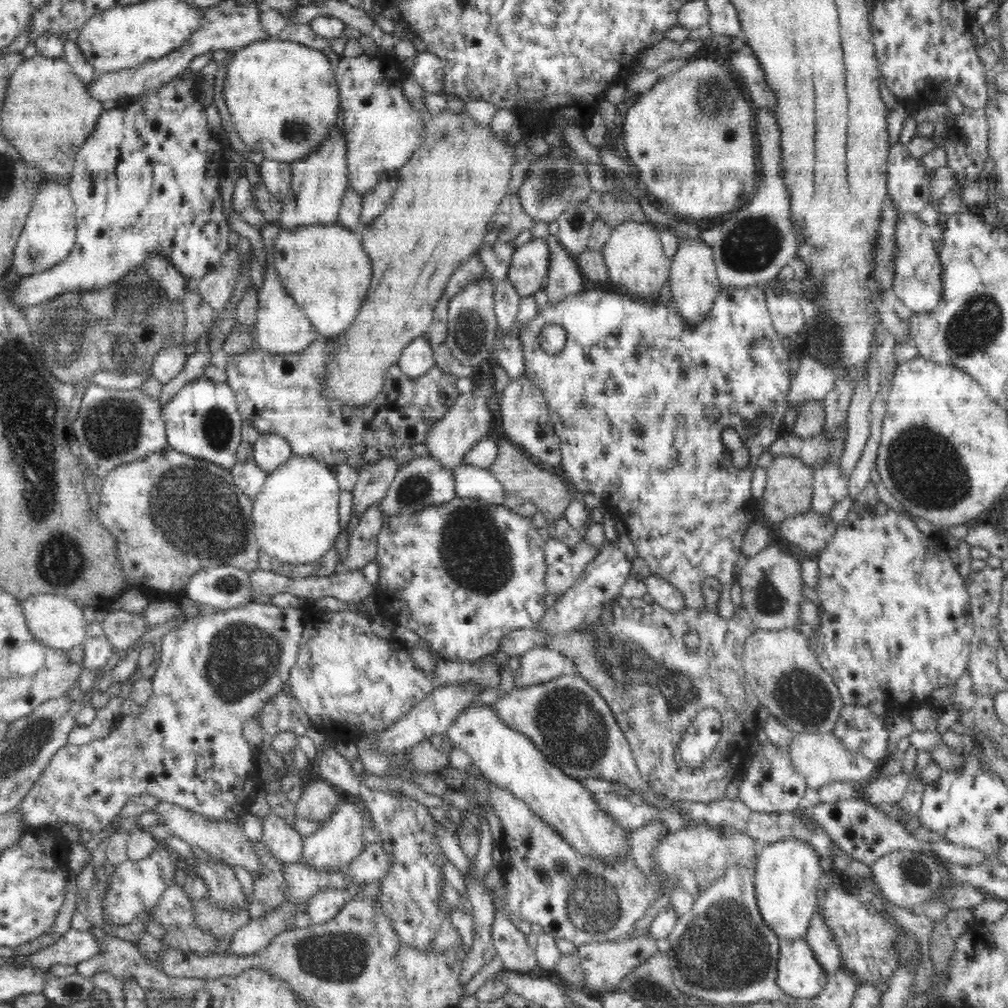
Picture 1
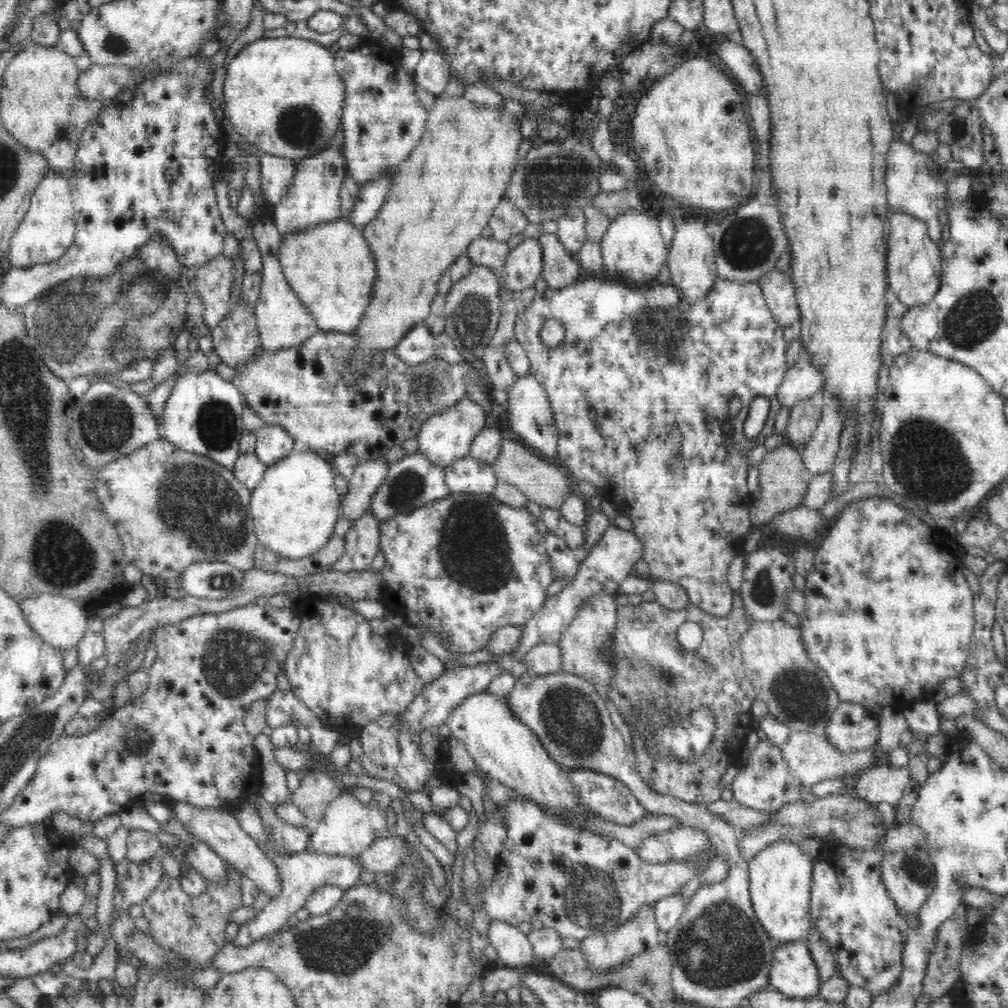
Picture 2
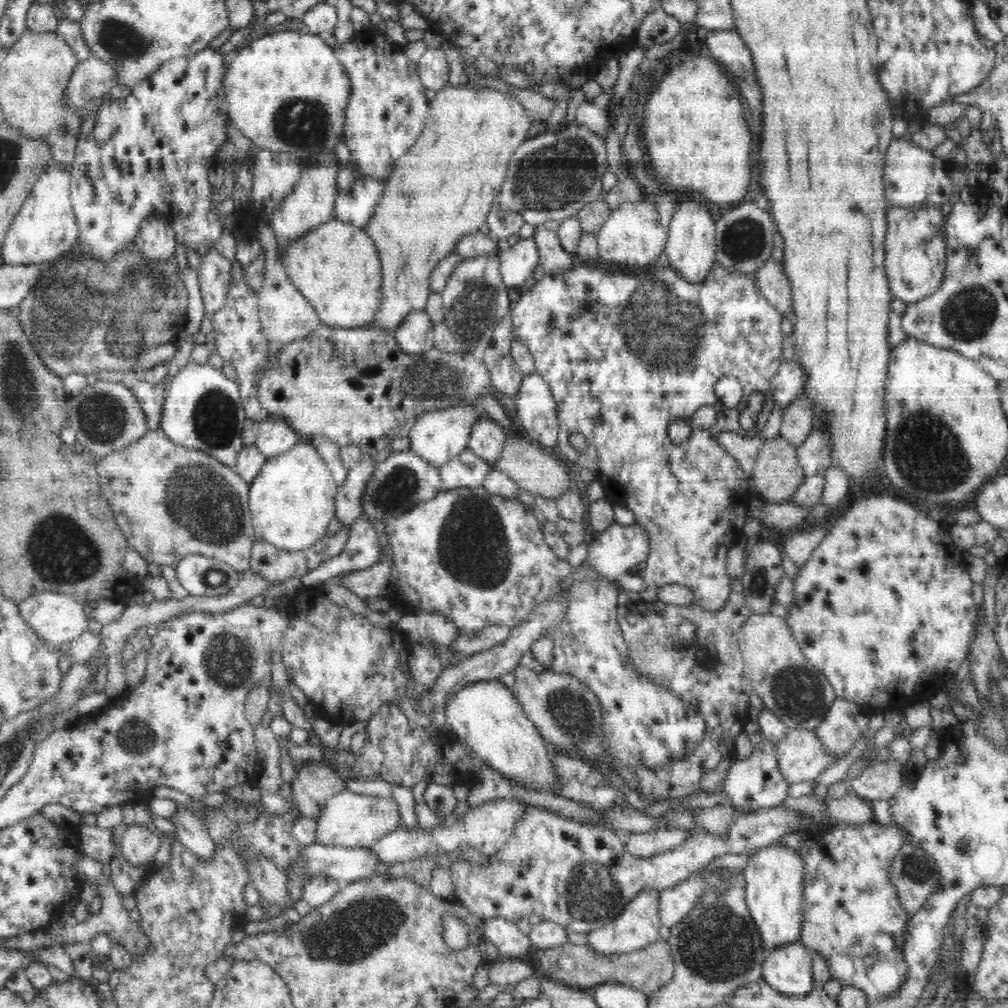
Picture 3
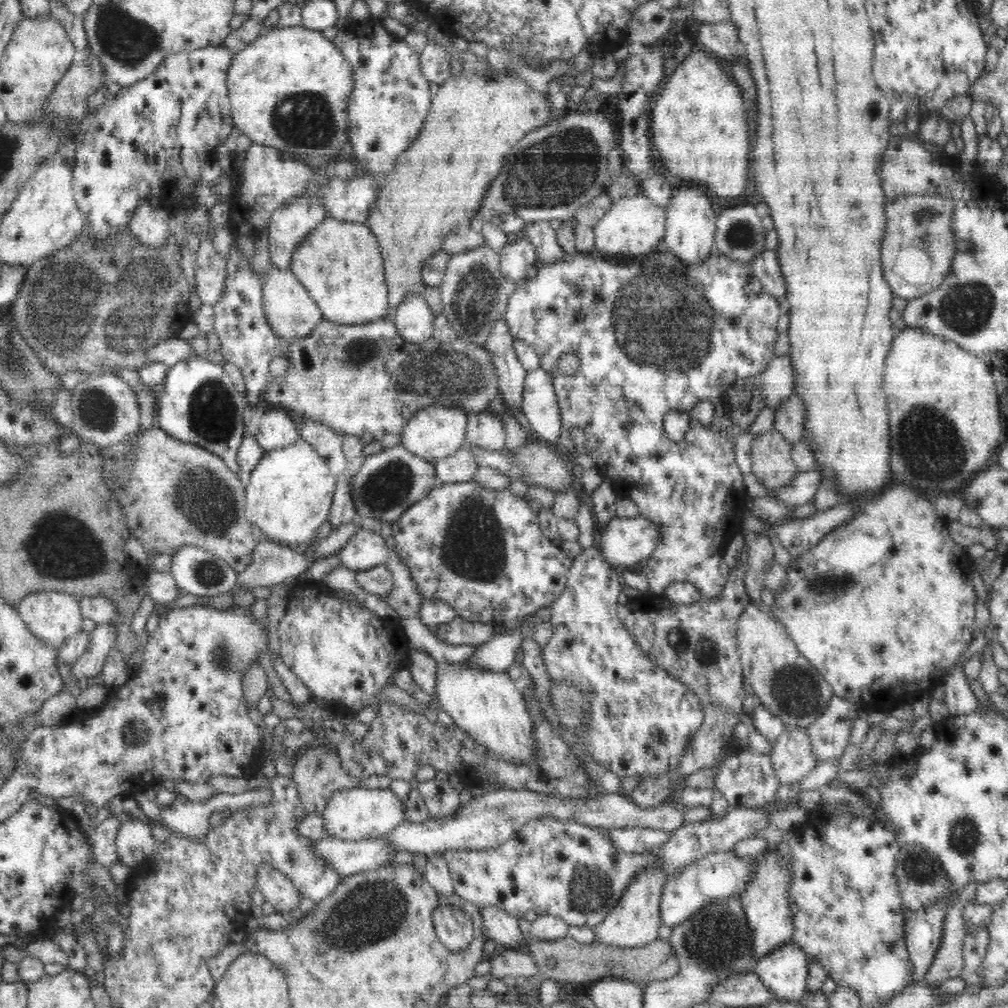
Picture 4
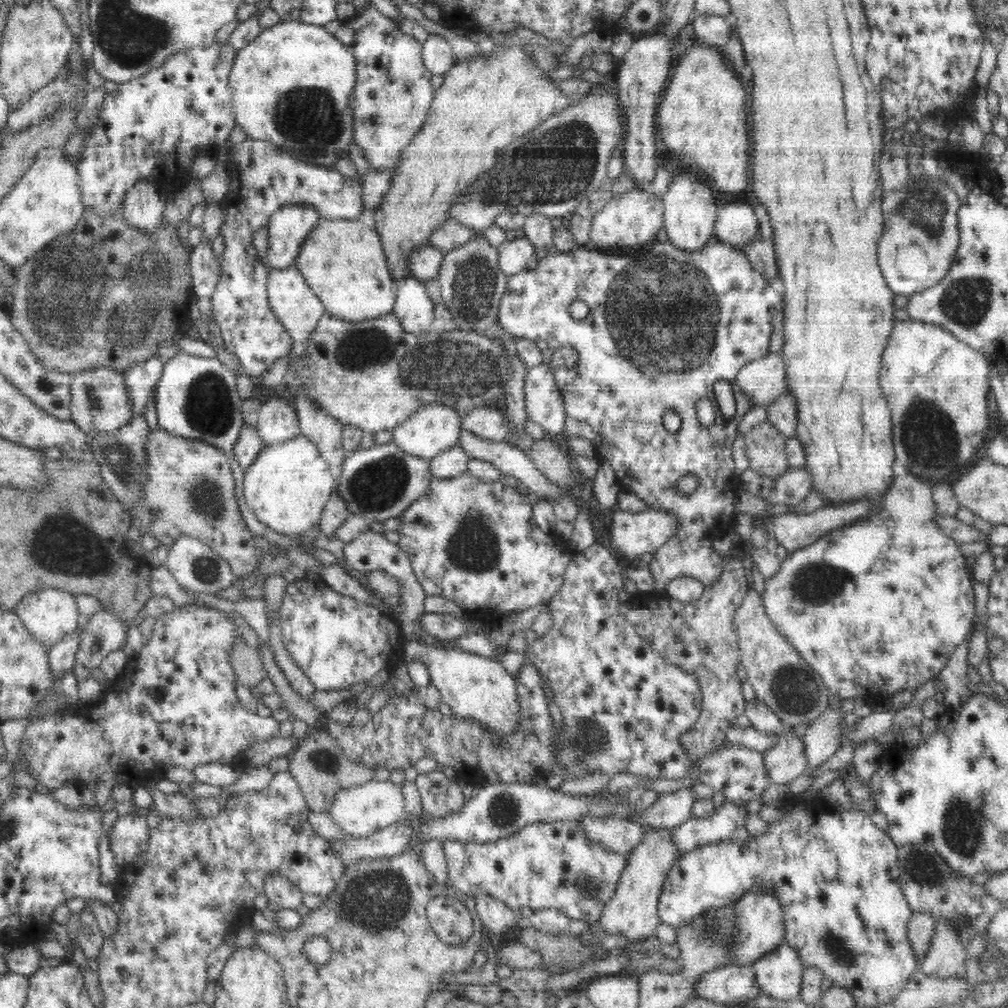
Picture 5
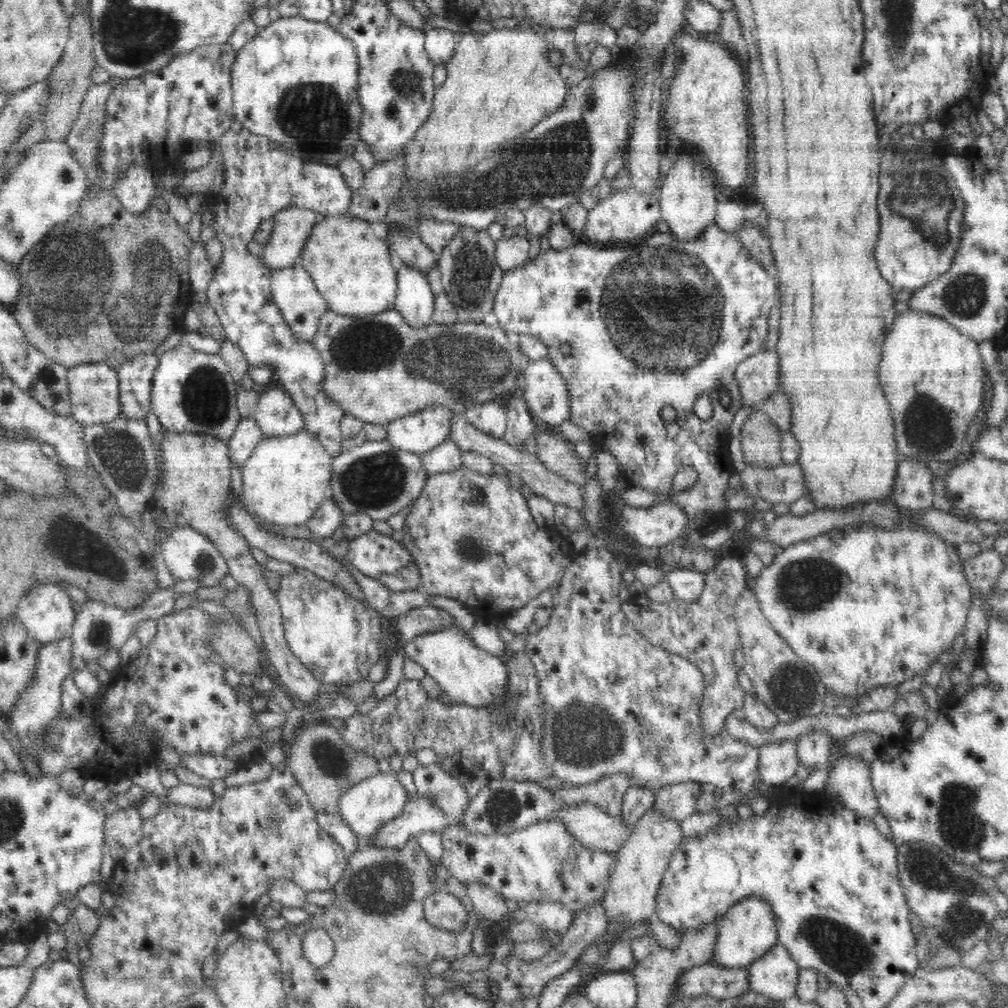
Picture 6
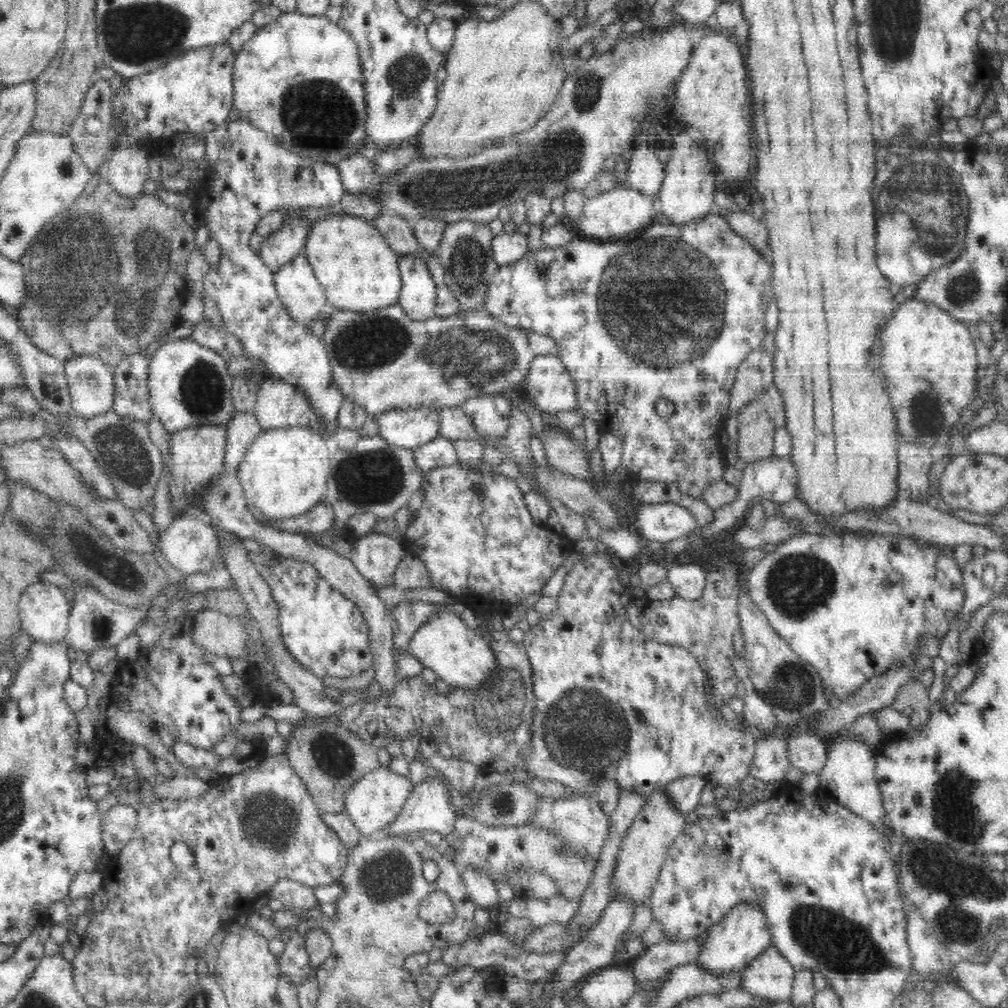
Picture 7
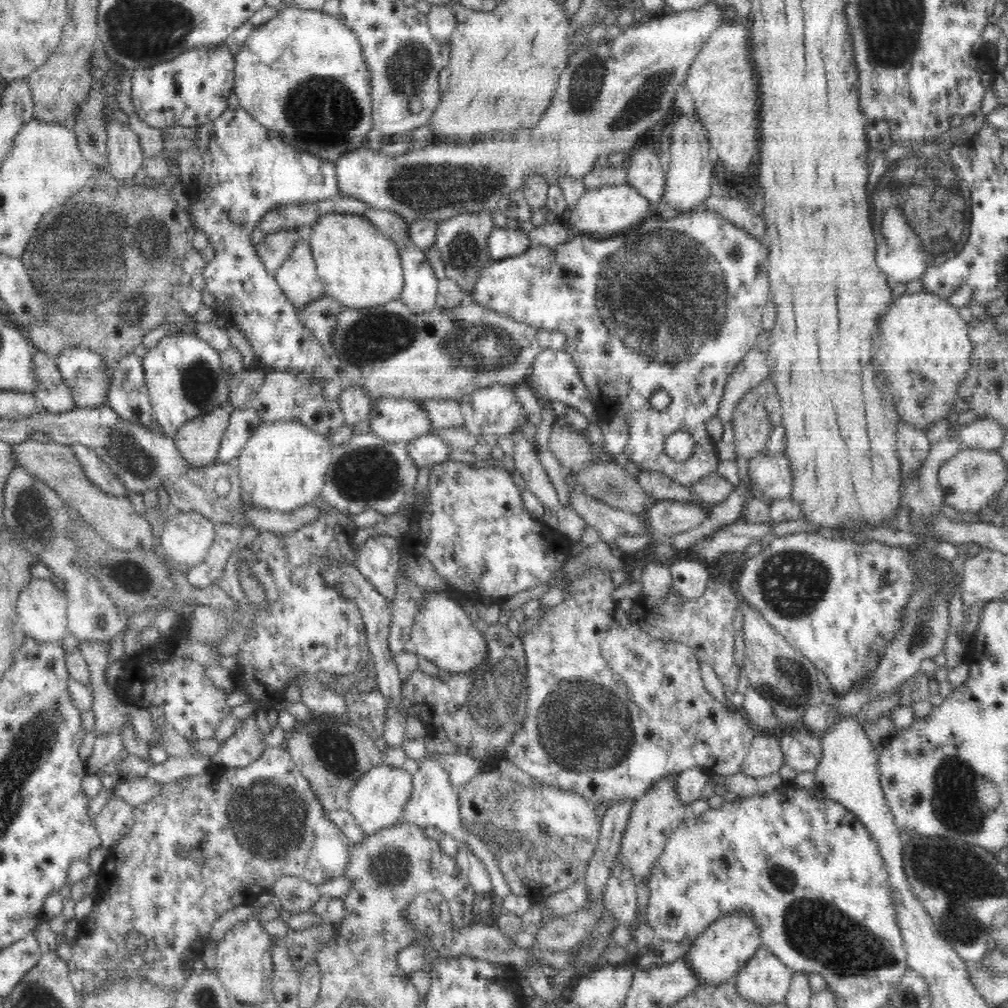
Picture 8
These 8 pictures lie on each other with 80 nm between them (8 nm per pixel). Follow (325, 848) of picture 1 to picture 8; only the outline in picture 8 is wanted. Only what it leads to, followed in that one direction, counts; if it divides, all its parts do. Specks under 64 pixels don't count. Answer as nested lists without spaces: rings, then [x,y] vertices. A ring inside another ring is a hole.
[[[387,763],[373,766],[360,777],[348,796],[348,809],[367,835],[398,824],[406,803],[412,796],[413,776],[403,767]]]

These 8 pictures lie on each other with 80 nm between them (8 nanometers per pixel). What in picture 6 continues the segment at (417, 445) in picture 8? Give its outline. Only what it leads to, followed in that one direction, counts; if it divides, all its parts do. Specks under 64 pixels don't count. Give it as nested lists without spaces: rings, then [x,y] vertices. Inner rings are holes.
[[[448,438],[442,444],[438,444],[436,448],[421,454],[424,470],[429,474],[438,474],[464,468],[461,461],[461,452],[459,446]]]

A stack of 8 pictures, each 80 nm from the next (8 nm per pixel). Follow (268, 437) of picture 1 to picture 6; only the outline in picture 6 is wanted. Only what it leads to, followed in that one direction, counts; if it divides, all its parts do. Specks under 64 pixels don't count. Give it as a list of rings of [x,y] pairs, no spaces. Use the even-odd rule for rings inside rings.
[[[270,383],[270,388],[260,396],[256,412],[256,422],[264,437],[281,437],[304,429],[304,415],[296,407],[293,397],[282,386]]]

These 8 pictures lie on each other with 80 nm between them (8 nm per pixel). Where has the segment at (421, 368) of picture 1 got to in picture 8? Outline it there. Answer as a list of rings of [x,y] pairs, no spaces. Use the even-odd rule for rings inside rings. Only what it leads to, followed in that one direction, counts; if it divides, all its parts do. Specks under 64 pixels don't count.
[[[410,247],[400,254],[404,275],[402,301],[416,314],[431,311],[437,304],[439,281],[428,262],[426,251]]]

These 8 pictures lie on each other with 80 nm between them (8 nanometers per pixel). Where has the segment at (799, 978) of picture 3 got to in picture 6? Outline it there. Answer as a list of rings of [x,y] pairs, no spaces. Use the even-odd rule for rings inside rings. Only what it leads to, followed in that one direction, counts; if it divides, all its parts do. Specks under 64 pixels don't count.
[[[780,943],[750,963],[747,969],[750,991],[779,1001],[795,996],[800,968]]]

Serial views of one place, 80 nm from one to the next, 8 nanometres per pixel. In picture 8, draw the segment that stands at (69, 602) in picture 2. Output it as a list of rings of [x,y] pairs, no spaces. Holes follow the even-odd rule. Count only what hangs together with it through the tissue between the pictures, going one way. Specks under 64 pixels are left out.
[[[34,579],[22,590],[15,610],[25,635],[40,642],[61,642],[68,635],[68,600],[61,584],[50,579]]]

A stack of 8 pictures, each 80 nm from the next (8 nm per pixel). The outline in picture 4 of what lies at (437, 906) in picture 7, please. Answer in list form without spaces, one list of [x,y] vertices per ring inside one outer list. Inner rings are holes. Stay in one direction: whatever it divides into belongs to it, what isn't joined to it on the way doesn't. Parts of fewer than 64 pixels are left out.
[[[441,904],[432,911],[431,921],[439,942],[450,950],[463,951],[474,938],[472,919],[458,905]]]

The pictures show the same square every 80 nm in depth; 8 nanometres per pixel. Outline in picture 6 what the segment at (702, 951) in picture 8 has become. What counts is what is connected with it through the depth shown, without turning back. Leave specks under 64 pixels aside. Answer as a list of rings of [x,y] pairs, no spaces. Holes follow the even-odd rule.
[[[754,896],[744,898],[731,906],[718,922],[718,929],[715,951],[709,960],[709,963],[714,966],[747,967],[777,943],[772,905],[767,900],[760,900]]]

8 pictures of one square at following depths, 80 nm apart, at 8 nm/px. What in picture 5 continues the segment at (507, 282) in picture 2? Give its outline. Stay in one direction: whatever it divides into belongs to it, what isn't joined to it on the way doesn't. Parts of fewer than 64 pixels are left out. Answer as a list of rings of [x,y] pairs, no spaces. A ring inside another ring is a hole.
[[[525,236],[511,242],[505,241],[497,250],[499,267],[507,277],[526,270],[528,261],[536,254],[536,248]]]

